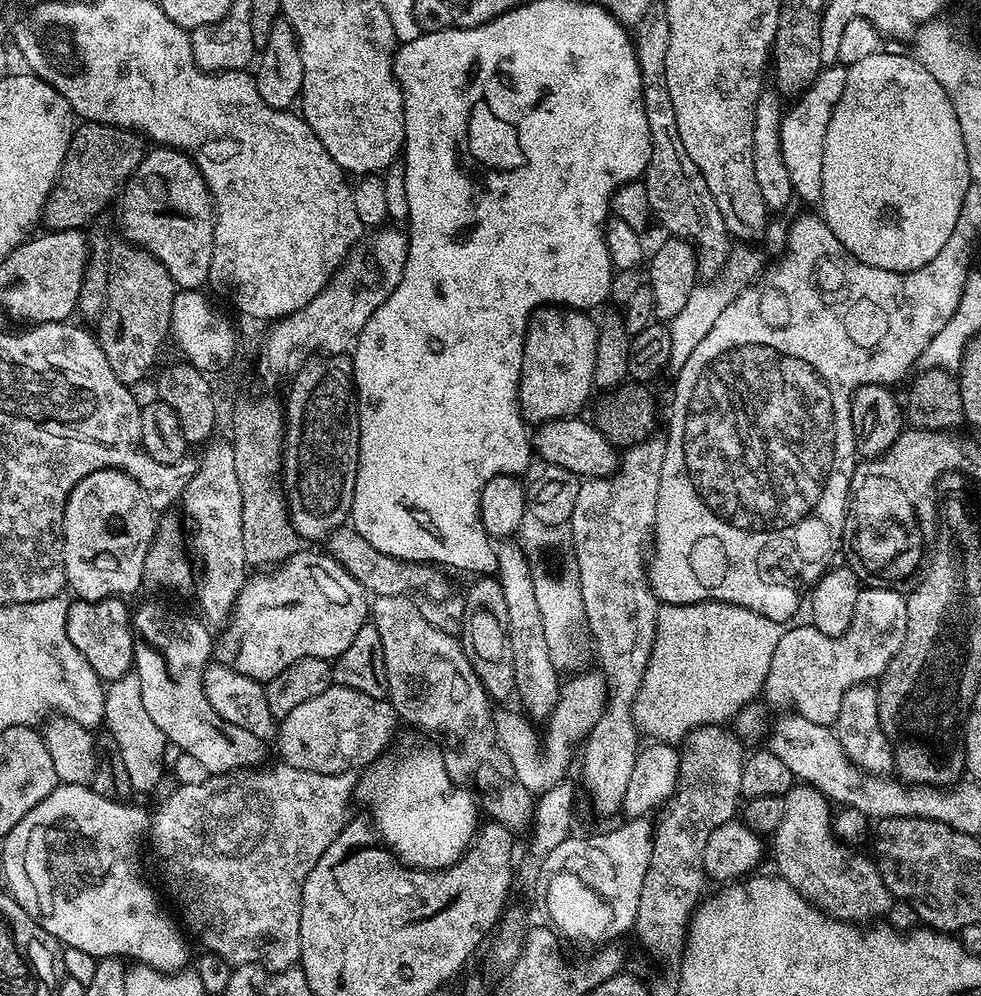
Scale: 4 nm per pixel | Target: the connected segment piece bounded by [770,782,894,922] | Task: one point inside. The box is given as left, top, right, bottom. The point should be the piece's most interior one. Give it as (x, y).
(847, 887)

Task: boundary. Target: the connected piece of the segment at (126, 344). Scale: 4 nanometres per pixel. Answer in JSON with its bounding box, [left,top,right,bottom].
[98,238,178,386]

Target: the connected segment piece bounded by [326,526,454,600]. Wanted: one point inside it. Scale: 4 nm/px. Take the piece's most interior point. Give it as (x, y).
(379, 574)

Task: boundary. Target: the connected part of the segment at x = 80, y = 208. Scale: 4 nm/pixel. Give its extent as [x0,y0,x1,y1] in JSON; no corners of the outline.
[43,120,145,231]

